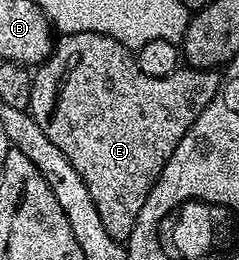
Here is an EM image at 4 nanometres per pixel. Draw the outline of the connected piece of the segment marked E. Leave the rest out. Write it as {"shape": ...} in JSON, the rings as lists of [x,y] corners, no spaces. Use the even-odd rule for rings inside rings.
{"shape":[[[66,33],[55,42],[52,54],[45,61],[40,62],[38,68],[33,72],[28,109],[38,123],[38,127],[42,127],[42,131],[46,131],[46,139],[50,139],[50,143],[54,143],[54,147],[58,147],[58,151],[62,151],[62,155],[66,155],[66,159],[70,159],[74,171],[78,171],[78,175],[82,177],[82,183],[86,183],[86,191],[90,191],[90,199],[94,199],[94,207],[98,207],[98,216],[102,219],[102,227],[106,227],[106,231],[110,231],[110,235],[115,241],[124,243],[127,242],[130,231],[134,231],[134,223],[138,223],[138,211],[142,211],[142,203],[146,203],[146,195],[150,195],[158,175],[162,175],[162,167],[166,167],[170,155],[174,155],[178,143],[182,143],[186,131],[190,131],[190,127],[198,119],[198,115],[202,115],[202,111],[206,111],[210,99],[214,99],[214,95],[218,91],[221,80],[221,74],[216,69],[191,67],[181,67],[174,71],[174,75],[154,79],[154,75],[142,75],[135,56],[122,43],[101,33]]]}

